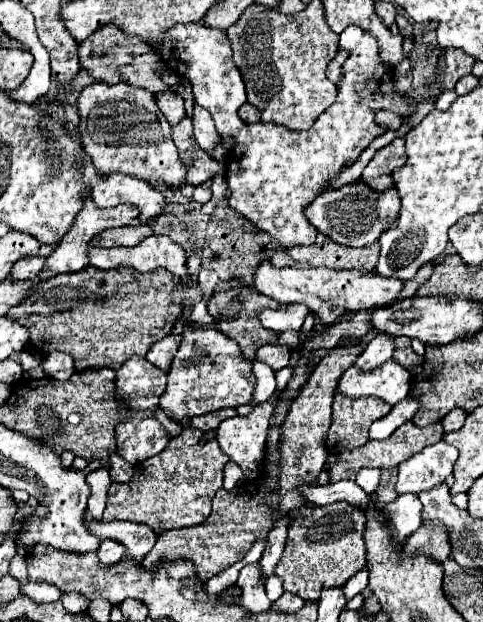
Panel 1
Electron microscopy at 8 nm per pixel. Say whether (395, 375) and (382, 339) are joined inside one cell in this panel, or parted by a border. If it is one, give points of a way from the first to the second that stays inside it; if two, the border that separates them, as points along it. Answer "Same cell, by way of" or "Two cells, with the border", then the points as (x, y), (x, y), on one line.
Two cells, with the border (354, 365), (358, 370), (370, 371), (375, 370), (376, 368), (378, 368), (378, 366), (384, 364), (384, 362), (388, 362), (388, 360), (393, 359)

